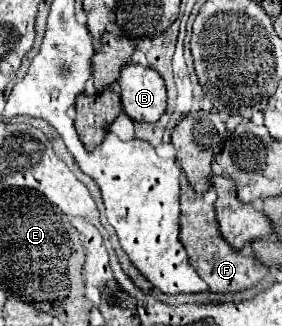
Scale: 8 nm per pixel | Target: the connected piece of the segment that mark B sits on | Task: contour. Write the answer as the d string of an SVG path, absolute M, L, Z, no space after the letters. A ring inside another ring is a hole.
M126 64L120 72L122 110L134 122L156 122L166 110L166 88L162 76L140 64Z

